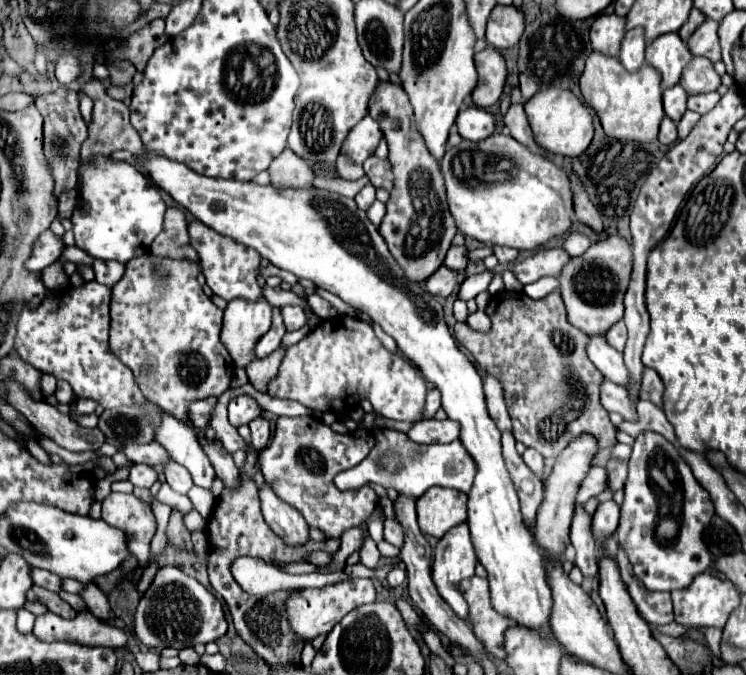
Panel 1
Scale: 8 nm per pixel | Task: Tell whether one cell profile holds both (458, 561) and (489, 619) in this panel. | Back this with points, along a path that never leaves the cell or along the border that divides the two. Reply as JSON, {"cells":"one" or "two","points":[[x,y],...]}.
{"cells":"two","points":[[469,623],[468,603],[464,600],[463,594],[458,589],[458,585],[461,581],[464,581],[468,578],[472,578],[472,576],[475,576]]}

